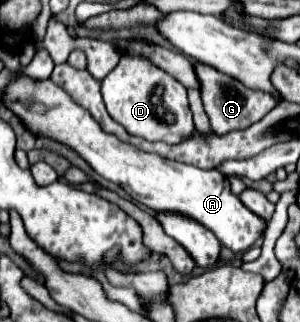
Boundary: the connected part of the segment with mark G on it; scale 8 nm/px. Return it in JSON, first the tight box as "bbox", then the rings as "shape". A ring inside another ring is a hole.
{"bbox":[194,64,276,136],"shape":[[[194,64],[194,72],[200,82],[200,98],[204,104],[204,112],[208,114],[212,132],[216,132],[218,136],[224,136],[232,130],[244,130],[244,128],[252,126],[268,110],[272,110],[276,106],[276,100],[270,94],[266,94],[262,90],[252,90],[252,88],[244,86],[240,80],[226,76],[224,72],[218,72],[216,68],[212,68],[208,64]]]}

